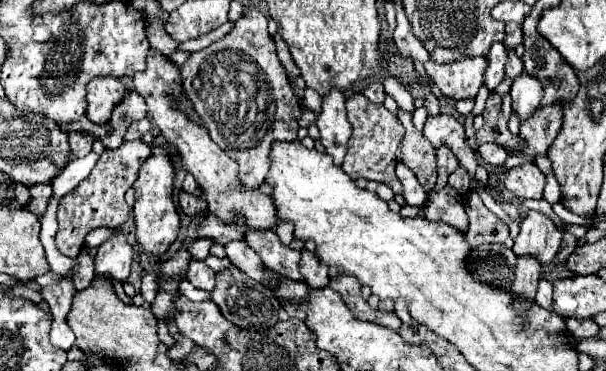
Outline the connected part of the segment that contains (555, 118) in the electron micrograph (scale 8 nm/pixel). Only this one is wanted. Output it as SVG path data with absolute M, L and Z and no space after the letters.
M545 106L535 110L525 122L521 122L521 138L527 142L527 150L519 156L509 156L507 168L533 160L537 154L545 154L561 130L563 106Z

